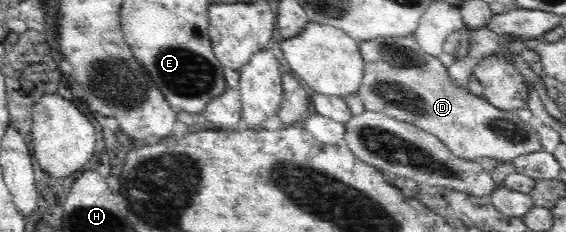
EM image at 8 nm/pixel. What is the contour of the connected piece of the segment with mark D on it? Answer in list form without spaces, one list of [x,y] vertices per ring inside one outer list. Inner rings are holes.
[[[415,34],[406,37],[376,38],[367,42],[357,40],[364,57],[365,74],[356,93],[368,111],[382,112],[394,119],[411,123],[436,136],[456,156],[462,159],[491,157],[510,162],[519,155],[536,153],[543,149],[536,128],[511,111],[494,107],[482,95],[474,95],[466,85],[451,78],[447,67],[436,56],[430,56],[416,41]]]

